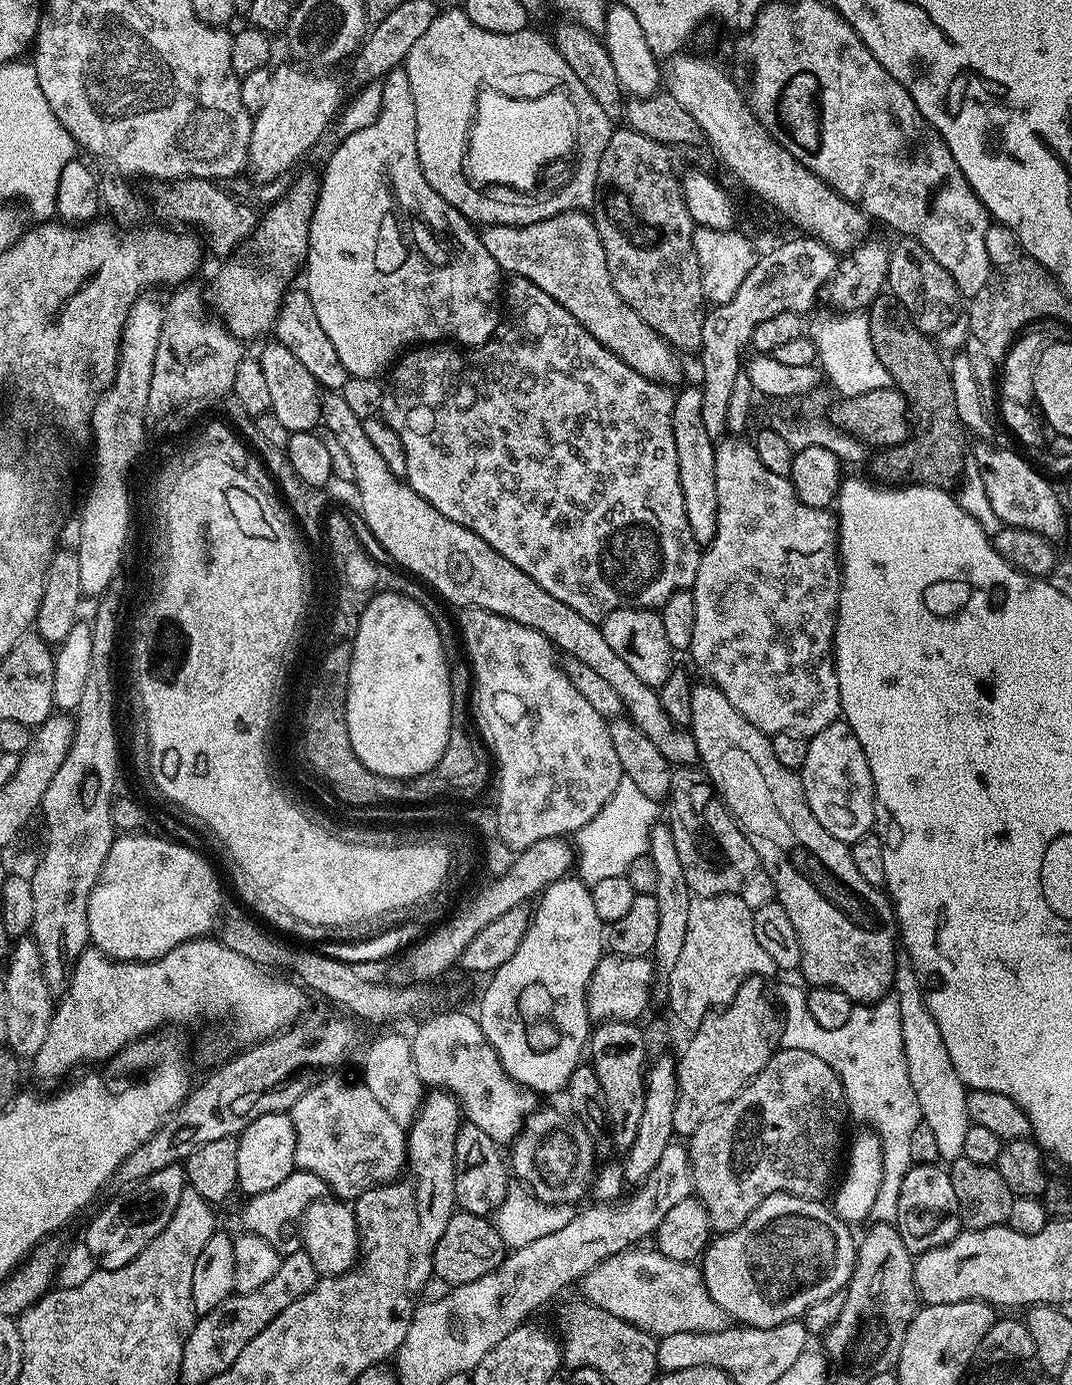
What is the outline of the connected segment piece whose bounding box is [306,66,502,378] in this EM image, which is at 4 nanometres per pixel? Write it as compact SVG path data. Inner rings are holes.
M403 66L391 68L383 76L382 83L384 86L382 110L378 114L378 118L374 122L370 122L370 126L343 137L339 141L340 145L333 150L328 165L324 168L324 176L319 177L320 197L312 215L310 234L308 235L308 258L306 261L308 285L306 285L306 291L316 315L315 327L317 329L320 327L324 331L324 336L328 339L327 347L335 352L336 359L348 371L349 376L357 376L358 378L379 377L405 349L417 342L455 342L465 349L478 348L496 333L496 327L502 319L502 280L500 284L502 273L498 262L494 262L494 258L490 258L490 253L486 251L486 246L480 241L480 232L474 227L473 221L467 220L462 213L454 210L454 206L450 206L450 202L446 202L446 198L442 198L442 194L438 194L438 190L434 190L434 186L430 186L430 182L426 182L426 174L422 174L422 162L418 162L418 142L416 141L418 114L414 106L414 94L410 86L408 71Z

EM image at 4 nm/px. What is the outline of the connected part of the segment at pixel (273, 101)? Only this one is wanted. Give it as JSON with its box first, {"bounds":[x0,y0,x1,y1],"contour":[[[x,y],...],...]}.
{"bounds":[248,63,342,182],"contour":[[[277,63],[272,68],[270,90],[266,94],[266,102],[262,105],[262,110],[254,113],[252,121],[248,164],[250,172],[252,168],[253,174],[260,179],[260,182],[275,179],[276,174],[282,173],[286,168],[294,167],[323,138],[327,128],[329,131],[330,125],[337,119],[342,108],[340,84],[332,77],[332,74],[319,74],[317,71],[297,66],[295,63],[287,63],[280,65]]]}

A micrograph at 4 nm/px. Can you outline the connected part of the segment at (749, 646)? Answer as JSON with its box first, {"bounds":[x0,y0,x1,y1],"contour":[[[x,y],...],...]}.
{"bounds":[690,438,842,737],"contour":[[[724,438],[716,444],[716,461],[714,462],[714,482],[718,486],[718,526],[714,538],[703,549],[696,582],[691,589],[694,598],[694,638],[690,657],[705,672],[707,679],[715,688],[722,690],[730,698],[730,706],[742,714],[742,718],[752,721],[752,725],[765,734],[793,732],[799,736],[812,737],[818,730],[826,730],[836,720],[841,719],[840,691],[836,673],[836,610],[840,606],[840,586],[842,569],[838,551],[838,520],[829,509],[806,506],[798,497],[789,477],[774,474],[762,466],[758,458],[755,443],[748,444],[744,438]]]}

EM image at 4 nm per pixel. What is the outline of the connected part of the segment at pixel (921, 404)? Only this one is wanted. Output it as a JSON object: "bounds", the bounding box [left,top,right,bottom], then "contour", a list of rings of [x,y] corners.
{"bounds":[866,294,966,489],"contour":[[[891,294],[878,295],[866,313],[870,340],[876,347],[878,359],[889,371],[893,385],[907,398],[914,417],[907,440],[875,453],[871,475],[876,478],[897,476],[900,482],[909,480],[914,484],[932,484],[935,488],[951,489],[956,471],[965,467],[966,429],[958,418],[958,406],[954,406],[954,382],[949,365],[932,345],[933,337],[914,326],[906,306],[902,306],[898,298]]]}

